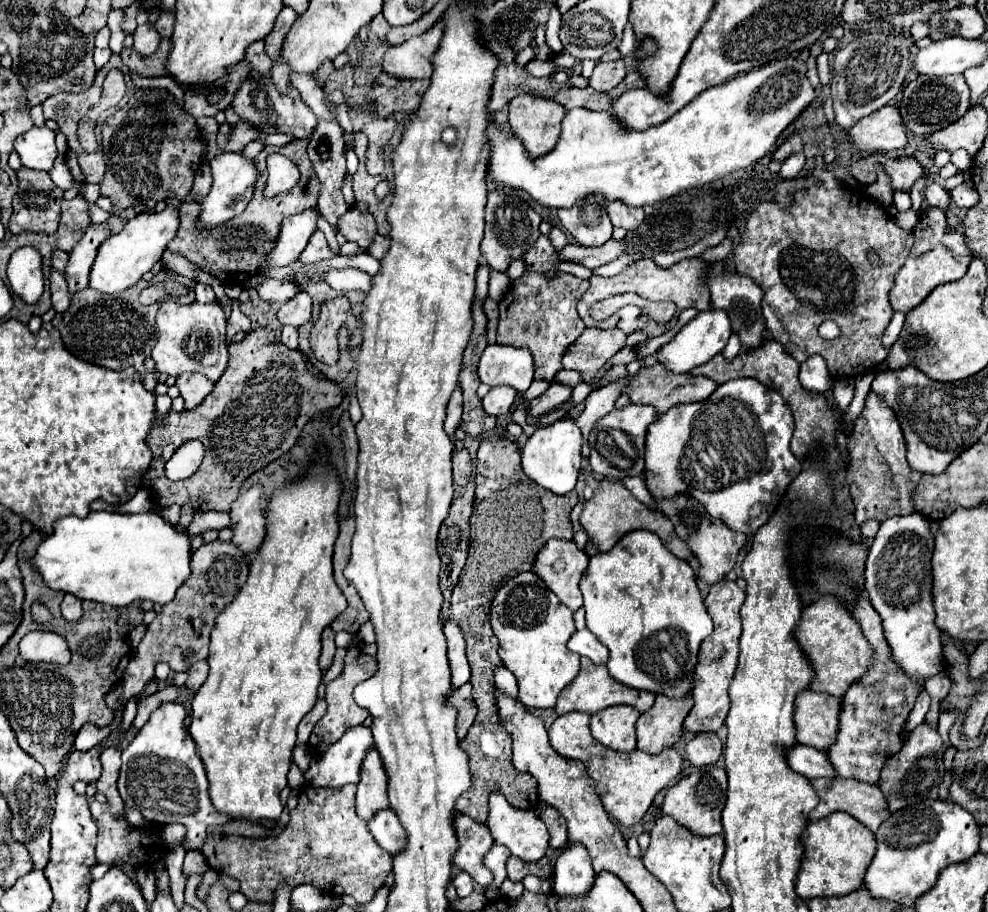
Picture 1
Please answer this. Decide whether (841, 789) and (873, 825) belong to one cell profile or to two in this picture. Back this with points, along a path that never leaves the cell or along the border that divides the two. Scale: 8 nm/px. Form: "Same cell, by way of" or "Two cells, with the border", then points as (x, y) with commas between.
Same cell, by way of (854, 808)

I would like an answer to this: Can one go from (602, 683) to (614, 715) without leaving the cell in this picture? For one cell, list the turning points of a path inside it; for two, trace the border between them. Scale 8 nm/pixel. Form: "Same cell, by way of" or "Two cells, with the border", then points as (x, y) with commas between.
Two cells, with the border (590, 715), (596, 714), (599, 710), (607, 709), (609, 706), (618, 705), (632, 706), (641, 714)

